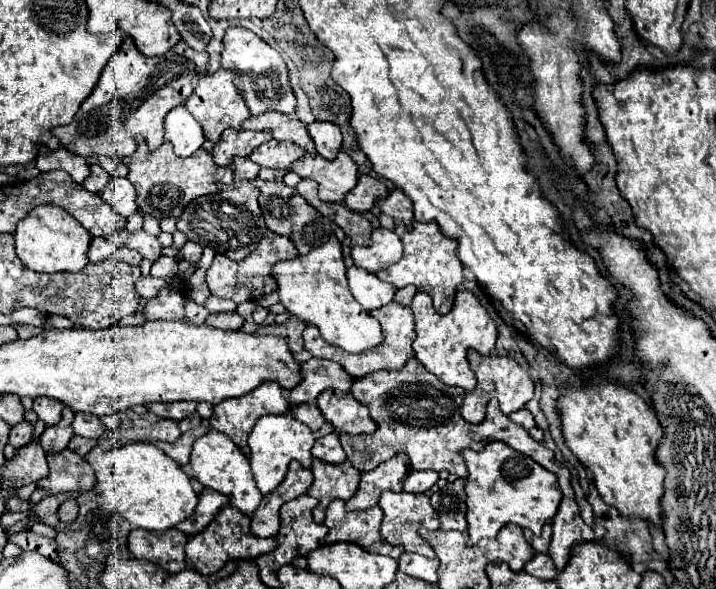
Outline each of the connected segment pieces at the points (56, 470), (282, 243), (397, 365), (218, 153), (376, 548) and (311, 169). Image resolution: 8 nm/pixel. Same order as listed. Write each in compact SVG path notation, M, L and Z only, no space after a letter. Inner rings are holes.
M64 450L60 454L50 454L48 464L50 464L50 474L42 478L42 482L38 482L38 488L46 488L50 494L72 492L72 490L84 492L96 484L92 466L70 450Z
M266 234L256 250L242 262L232 262L228 260L224 254L216 254L212 266L208 268L206 272L206 284L210 288L212 294L218 294L222 298L228 298L228 300L234 300L236 304L240 302L248 302L248 300L258 300L270 292L276 290L276 282L274 278L270 276L272 274L272 266L280 260L286 260L286 258L296 258L298 252L294 248L294 244L290 242L290 238L282 238L278 234Z
M390 302L390 304L378 308L378 310L370 312L370 314L374 314L374 318L376 318L378 322L382 322L382 332L384 332L384 342L378 344L374 350L368 350L366 354L348 354L348 352L340 350L338 346L326 344L324 338L320 336L318 328L314 328L314 326L306 326L306 330L304 330L304 348L306 348L312 356L316 356L316 358L326 358L326 360L338 362L338 364L340 364L350 376L354 376L354 378L362 378L362 376L366 376L366 374L370 374L370 372L384 370L384 368L386 368L386 370L400 370L400 368L404 368L406 360L408 360L410 356L414 356L412 342L414 342L414 338L416 338L416 334L414 334L414 318L412 318L410 308L400 306L400 304L396 304L396 302Z
M228 128L222 132L222 138L216 142L212 156L218 166L230 166L236 156L250 156L254 148L262 142L272 140L270 132L252 132L252 130L234 130Z
M332 500L324 524L328 526L328 534L322 540L322 544L334 544L334 542L352 542L362 546L364 550L372 554L386 554L390 558L400 558L404 552L402 546L390 546L380 538L380 522L382 522L382 508L374 506L364 512L350 512L344 508L344 500Z
M340 152L336 160L326 160L322 156L304 156L290 166L300 178L310 178L318 184L318 196L322 202L342 202L346 192L358 182L358 166L346 154Z

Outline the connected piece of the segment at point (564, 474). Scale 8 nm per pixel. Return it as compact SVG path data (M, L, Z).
M492 398L488 402L488 410L486 410L484 422L474 426L474 438L482 440L482 442L490 442L490 440L506 442L514 450L518 450L518 452L530 456L532 460L536 460L546 470L554 472L558 476L558 484L560 484L562 496L574 496L574 490L570 486L568 468L564 464L558 464L554 454L546 446L542 446L540 442L532 440L530 434L522 426L514 424L508 416L504 416L502 410L498 408L498 400Z

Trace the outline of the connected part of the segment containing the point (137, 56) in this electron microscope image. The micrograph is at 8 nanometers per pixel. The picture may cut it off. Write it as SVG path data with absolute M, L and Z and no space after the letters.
M126 38L122 42L122 46L114 52L114 56L110 58L110 62L106 64L96 88L90 92L90 96L82 102L78 114L74 116L74 120L66 126L54 128L54 136L60 140L60 146L70 150L72 154L90 158L90 156L130 156L136 150L136 136L142 136L148 144L148 148L158 148L164 142L164 128L162 128L162 120L164 116L178 104L182 104L190 92L196 86L196 72L194 72L194 64L190 64L186 58L176 56L174 52L168 52L164 56L156 56L156 58L146 58L142 56L134 42L130 38Z

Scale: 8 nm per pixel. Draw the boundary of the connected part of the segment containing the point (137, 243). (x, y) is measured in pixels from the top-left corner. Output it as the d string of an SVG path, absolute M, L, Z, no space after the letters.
M140 230L136 234L130 234L128 236L128 246L134 248L136 252L140 252L150 262L156 262L160 258L160 252L162 252L162 244L158 242L158 238L152 236L152 234L146 234L144 230Z

